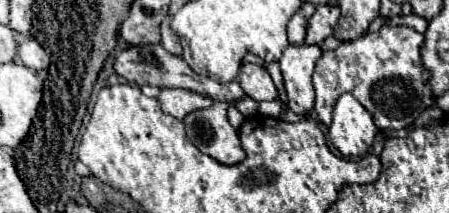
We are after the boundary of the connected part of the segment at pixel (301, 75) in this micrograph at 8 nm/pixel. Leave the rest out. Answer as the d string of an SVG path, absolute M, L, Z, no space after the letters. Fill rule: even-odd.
M290 45L280 57L280 69L288 95L288 109L296 115L306 115L314 107L312 71L322 51L318 45Z

